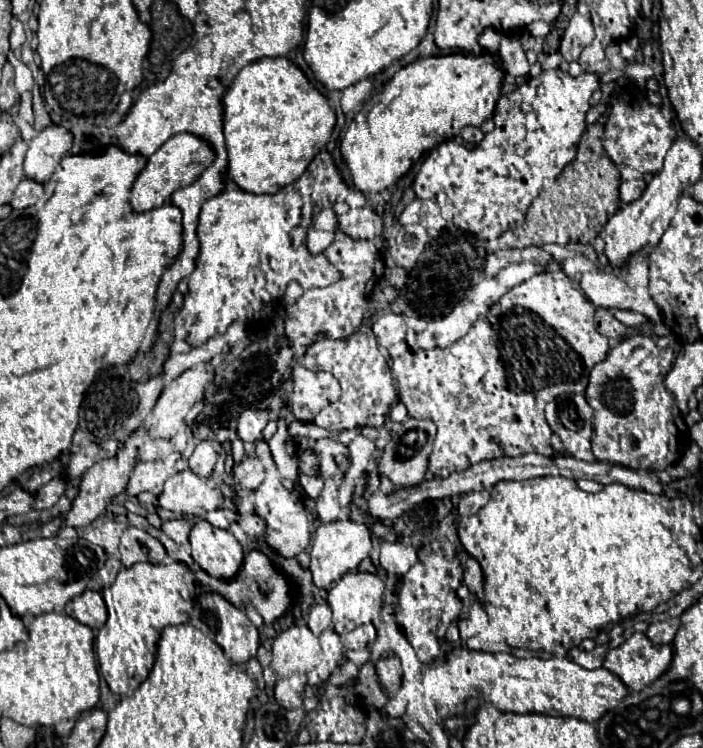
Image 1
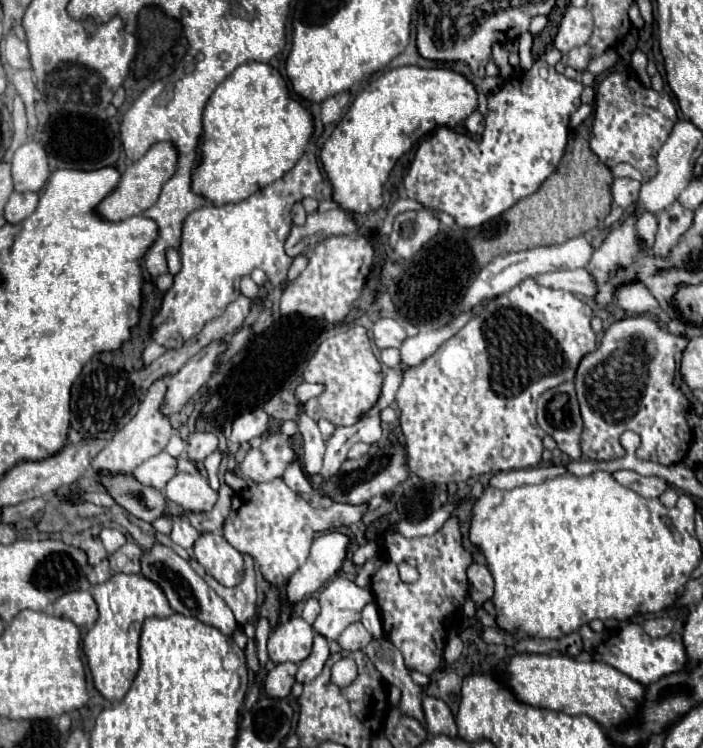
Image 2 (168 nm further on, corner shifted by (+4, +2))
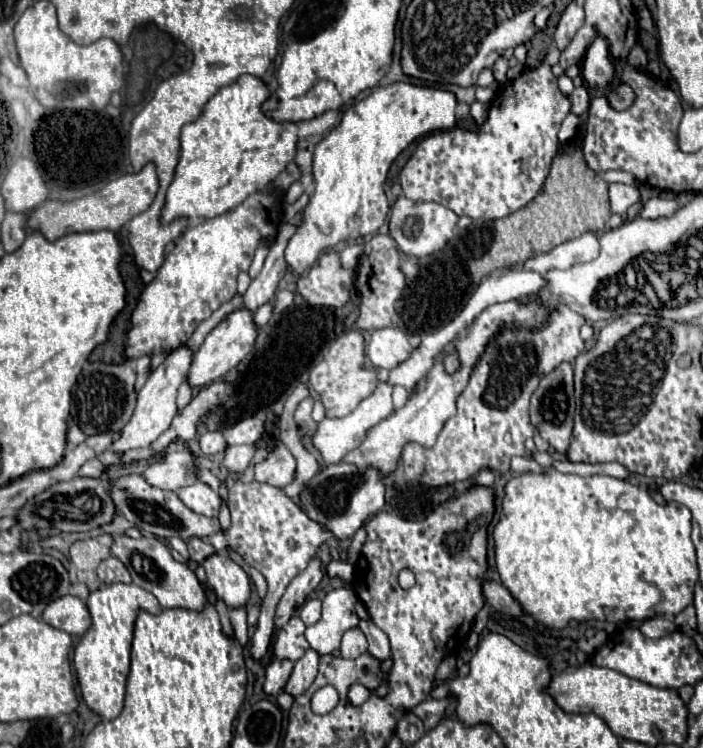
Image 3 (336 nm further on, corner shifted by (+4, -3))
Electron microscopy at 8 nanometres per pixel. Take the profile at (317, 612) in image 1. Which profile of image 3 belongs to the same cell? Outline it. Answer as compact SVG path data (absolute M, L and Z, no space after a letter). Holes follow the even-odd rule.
M309 599L309 601L301 607L299 617L303 619L305 625L313 625L313 623L317 623L319 617L321 617L321 599Z

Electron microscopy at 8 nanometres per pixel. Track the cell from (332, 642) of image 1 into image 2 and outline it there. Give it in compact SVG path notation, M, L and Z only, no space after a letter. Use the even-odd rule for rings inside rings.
M315 634L311 656L299 664L297 682L301 682L301 684L311 682L317 674L321 674L327 658L329 658L329 640L325 636L321 636L321 634Z

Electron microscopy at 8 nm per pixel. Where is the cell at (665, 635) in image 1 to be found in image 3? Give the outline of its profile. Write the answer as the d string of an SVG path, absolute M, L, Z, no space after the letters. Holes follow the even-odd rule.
M653 617L653 619L647 619L641 623L639 631L645 635L645 637L651 637L651 639L659 639L663 635L669 635L671 631L675 631L675 623L671 619L665 619L665 617Z

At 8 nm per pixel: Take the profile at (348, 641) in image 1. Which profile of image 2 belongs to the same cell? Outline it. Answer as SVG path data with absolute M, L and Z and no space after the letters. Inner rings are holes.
M355 622L355 624L347 626L341 632L341 636L337 638L337 644L343 650L347 650L347 652L351 652L351 650L363 650L369 642L371 642L371 636L369 636L369 632L365 630L365 626L361 622Z

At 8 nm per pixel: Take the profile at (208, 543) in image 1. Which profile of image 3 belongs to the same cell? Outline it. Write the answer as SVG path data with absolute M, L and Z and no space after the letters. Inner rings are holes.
M225 553L211 555L203 561L207 581L215 589L217 597L223 599L227 609L245 607L251 595L251 581L245 571L233 563Z

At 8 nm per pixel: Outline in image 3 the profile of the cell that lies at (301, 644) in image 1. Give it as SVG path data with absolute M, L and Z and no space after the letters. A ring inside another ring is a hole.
M293 615L289 623L277 631L277 637L273 643L275 655L279 659L297 661L309 649L309 643L303 633L305 633L305 623L297 615Z

